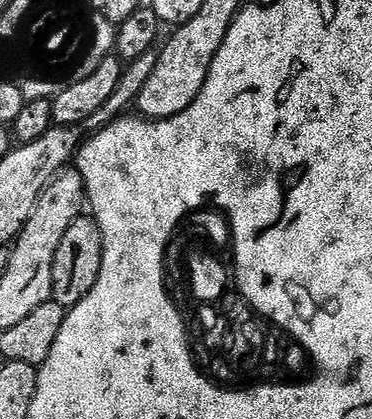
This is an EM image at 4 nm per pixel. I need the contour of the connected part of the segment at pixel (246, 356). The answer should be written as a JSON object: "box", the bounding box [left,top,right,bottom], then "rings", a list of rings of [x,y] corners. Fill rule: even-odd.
{"box":[159,200,329,396],"rings":[[[203,200],[203,204],[195,204],[195,208],[187,208],[187,212],[183,212],[183,216],[179,216],[179,220],[175,220],[175,224],[171,224],[171,232],[167,232],[167,240],[163,240],[163,252],[159,252],[159,288],[163,288],[163,297],[167,300],[167,304],[171,304],[171,313],[179,320],[179,328],[183,331],[183,345],[187,348],[187,360],[191,360],[191,368],[195,368],[195,376],[199,376],[199,380],[203,380],[203,384],[211,384],[211,388],[215,388],[215,392],[224,392],[226,396],[243,396],[243,392],[259,392],[259,388],[311,388],[311,384],[315,384],[315,380],[329,374],[329,369],[323,368],[323,364],[319,364],[315,352],[311,352],[311,348],[307,348],[307,344],[303,344],[302,338],[296,332],[291,332],[291,328],[287,328],[287,324],[279,324],[279,320],[275,320],[275,316],[267,316],[267,312],[263,312],[263,308],[259,308],[259,304],[255,304],[255,300],[251,300],[251,296],[247,296],[239,272],[239,236],[235,236],[235,220],[231,217],[231,212],[227,212],[227,208],[223,208],[223,204],[215,204],[215,200]],[[197,210],[205,212],[205,214],[213,214],[213,212],[223,214],[225,222],[229,226],[233,226],[233,246],[237,248],[231,256],[211,258],[225,274],[223,292],[213,300],[205,300],[205,298],[197,296],[195,286],[193,286],[191,260],[173,260],[173,228],[177,226],[177,222],[181,218],[197,218]]]}

